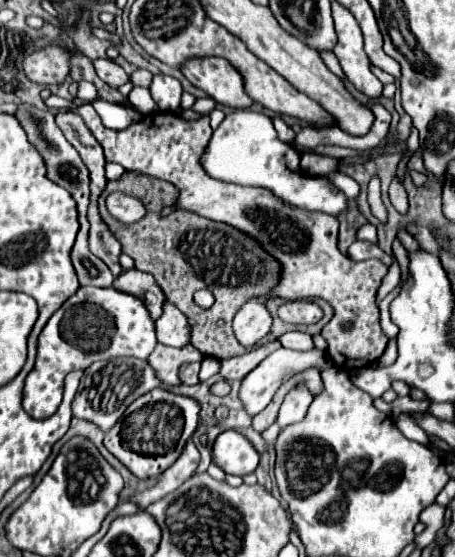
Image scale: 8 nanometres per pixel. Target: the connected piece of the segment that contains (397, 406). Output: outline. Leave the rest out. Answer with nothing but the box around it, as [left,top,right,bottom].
[374,396,430,416]

